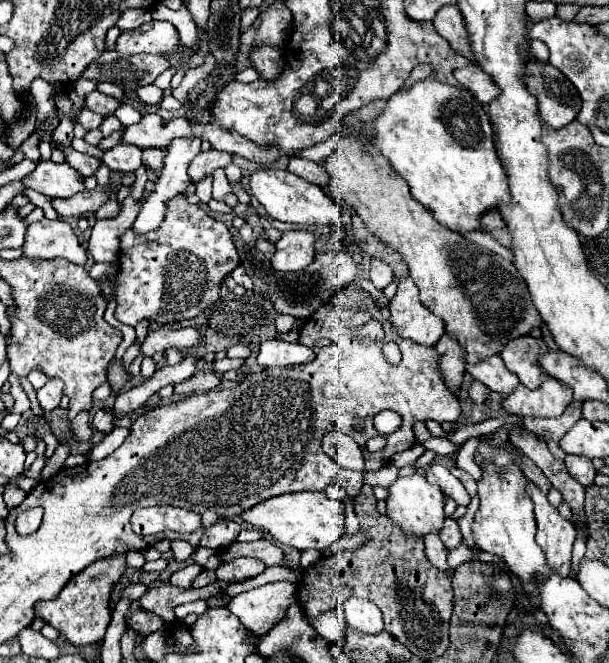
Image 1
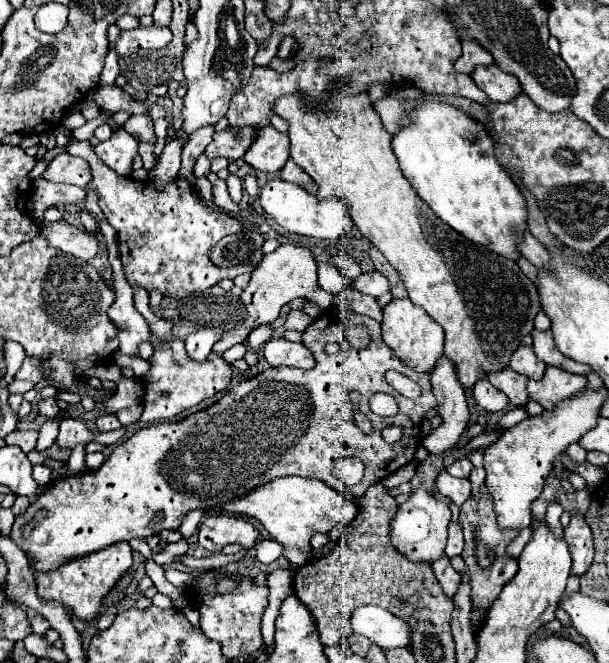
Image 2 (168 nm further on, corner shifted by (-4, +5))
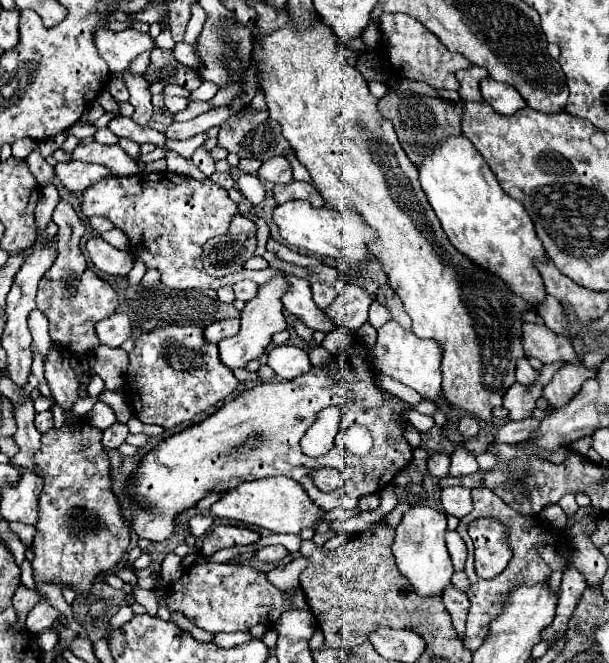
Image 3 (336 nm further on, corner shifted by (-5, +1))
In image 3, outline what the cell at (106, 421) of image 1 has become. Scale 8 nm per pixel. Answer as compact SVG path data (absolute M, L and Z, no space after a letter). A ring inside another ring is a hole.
M113 424L113 426L109 426L107 430L103 430L103 446L117 450L117 448L125 442L127 436L129 436L129 428L127 428L127 426L123 426L123 424Z

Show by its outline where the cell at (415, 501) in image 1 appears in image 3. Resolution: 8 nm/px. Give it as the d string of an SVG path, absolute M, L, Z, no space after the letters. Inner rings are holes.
M429 506L409 508L409 512L403 516L401 524L395 530L393 556L397 560L401 574L421 596L443 596L443 590L447 590L451 584L451 576L455 570L451 566L451 558L445 548L445 532L447 532L445 514Z

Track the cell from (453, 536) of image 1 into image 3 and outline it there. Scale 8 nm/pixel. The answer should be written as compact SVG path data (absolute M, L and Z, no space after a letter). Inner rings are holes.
M447 532L445 534L445 542L447 542L447 550L451 554L453 560L453 568L459 572L465 568L465 558L467 558L467 548L465 542L461 540L461 536L457 532Z

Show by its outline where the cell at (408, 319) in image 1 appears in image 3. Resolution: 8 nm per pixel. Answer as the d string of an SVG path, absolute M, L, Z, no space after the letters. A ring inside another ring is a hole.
M389 320L385 326L381 326L377 334L377 344L371 350L371 354L373 354L375 372L399 380L401 384L417 390L423 400L435 404L437 410L433 414L433 420L438 427L442 427L447 422L441 410L441 370L439 370L441 346L437 342L417 338L413 332L401 330L401 326L397 326L395 320Z

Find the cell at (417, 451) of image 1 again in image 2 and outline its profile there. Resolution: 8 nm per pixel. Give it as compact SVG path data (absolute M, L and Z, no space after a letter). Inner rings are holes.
M442 356L430 378L432 392L438 398L438 414L442 416L442 424L422 440L422 446L430 454L442 454L456 446L460 434L466 430L470 414L466 404L466 390L460 386L460 380L456 378L456 366L450 358Z

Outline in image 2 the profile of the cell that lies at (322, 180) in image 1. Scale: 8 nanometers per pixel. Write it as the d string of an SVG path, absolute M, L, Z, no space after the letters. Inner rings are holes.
M292 160L286 162L286 166L280 172L280 178L288 180L288 182L294 182L294 184L300 184L308 192L316 194L316 182L312 182L312 178L308 178L308 174L304 174L304 170L300 170L300 166L296 166L296 162L292 162Z

